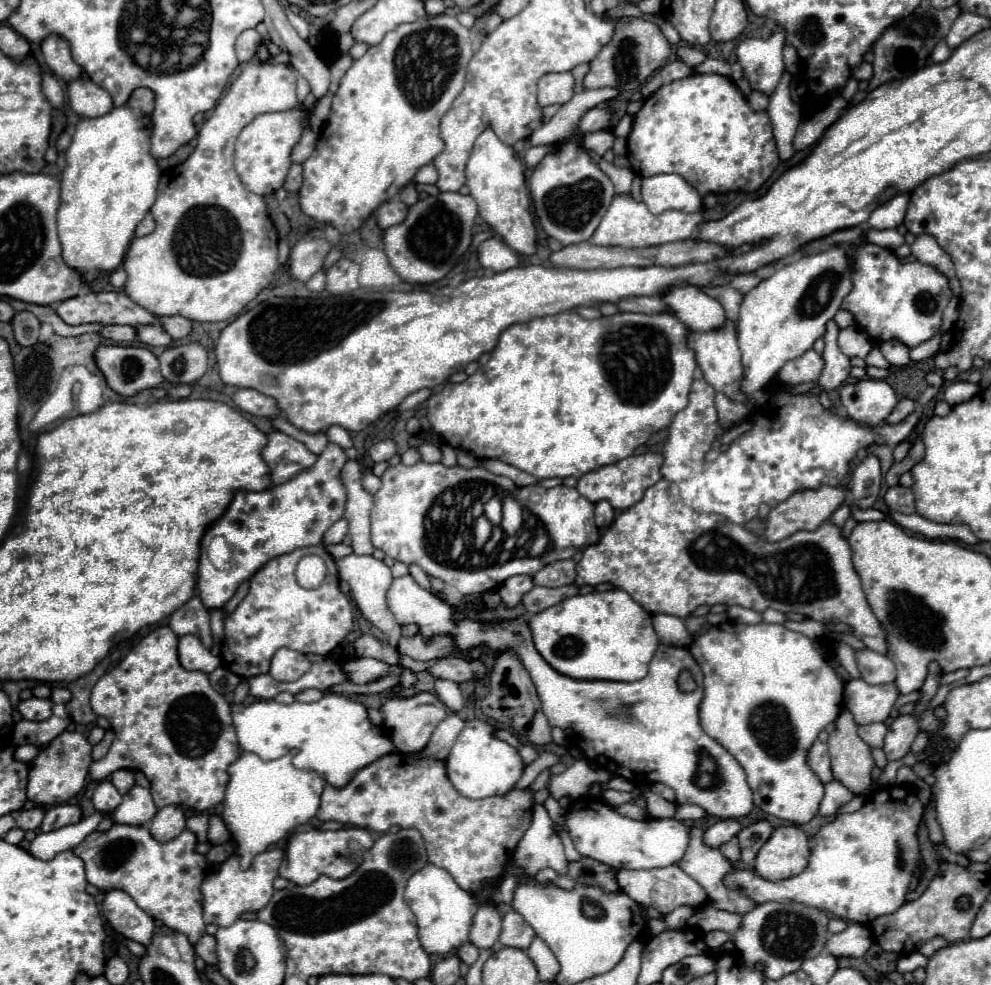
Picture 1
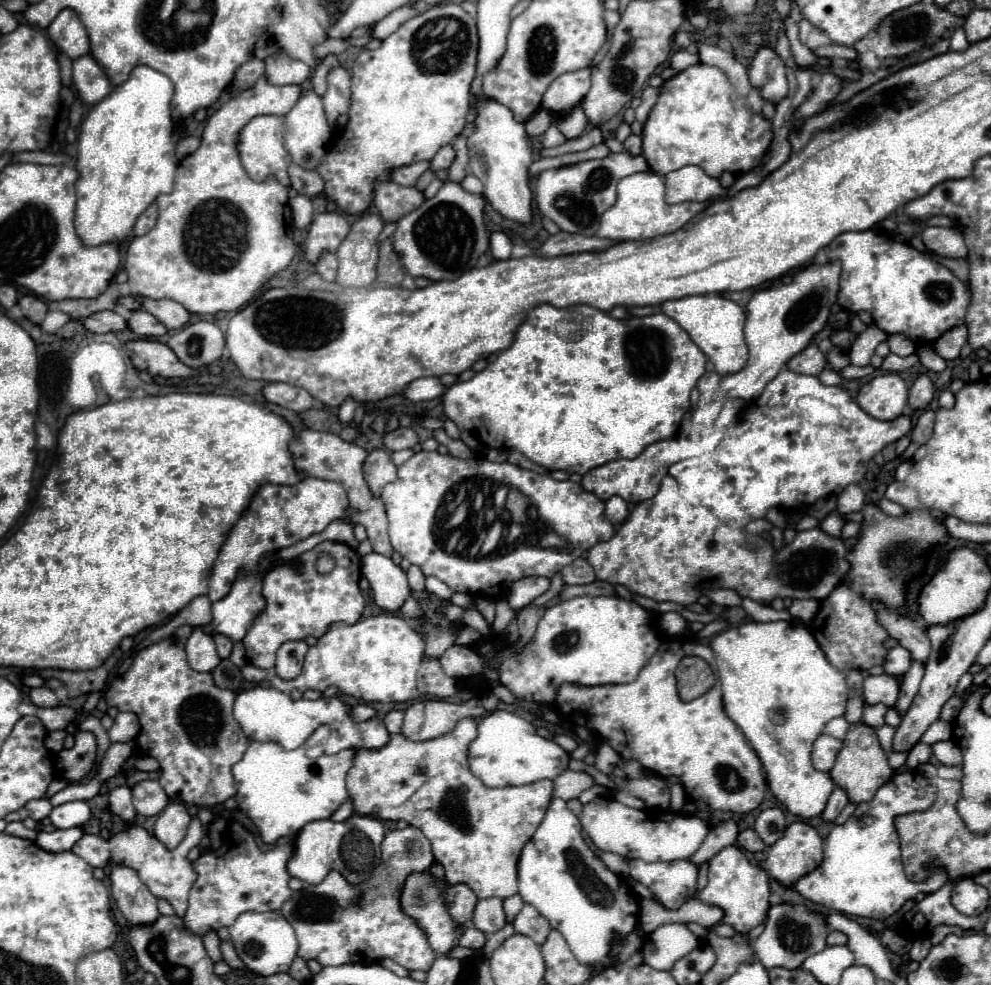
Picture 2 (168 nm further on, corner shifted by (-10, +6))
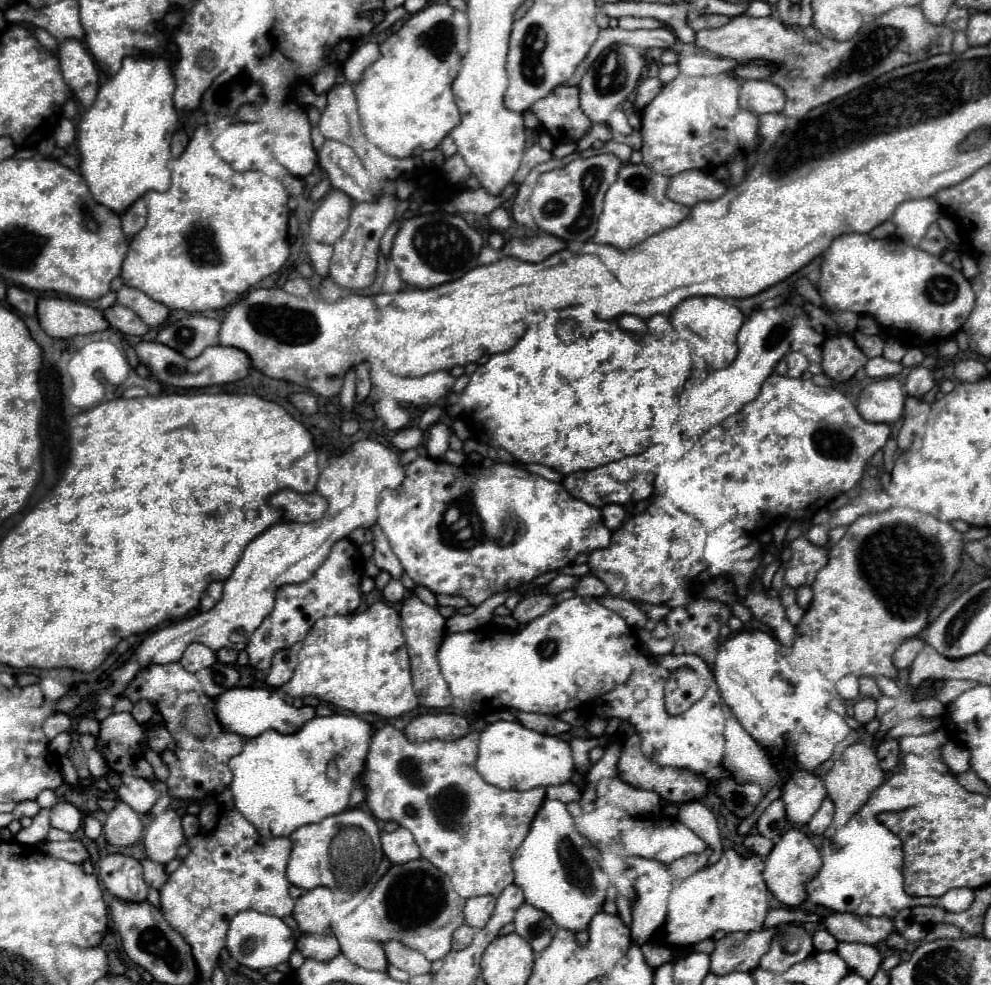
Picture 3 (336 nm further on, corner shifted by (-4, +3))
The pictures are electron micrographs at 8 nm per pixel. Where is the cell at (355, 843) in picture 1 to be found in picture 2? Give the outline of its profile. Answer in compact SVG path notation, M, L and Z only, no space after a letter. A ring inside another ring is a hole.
M352 815L342 823L312 821L302 827L294 843L294 855L288 861L288 873L304 883L320 883L332 869L342 873L350 883L362 883L380 863L380 843L384 839L384 825L380 819Z

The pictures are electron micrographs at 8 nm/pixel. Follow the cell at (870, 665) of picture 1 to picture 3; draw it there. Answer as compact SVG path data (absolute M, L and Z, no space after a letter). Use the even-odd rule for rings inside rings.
M910 638L908 642L904 642L902 646L898 646L896 654L894 654L894 666L898 670L902 668L908 668L912 664L912 660L916 658L916 654L922 650L924 642L920 638Z

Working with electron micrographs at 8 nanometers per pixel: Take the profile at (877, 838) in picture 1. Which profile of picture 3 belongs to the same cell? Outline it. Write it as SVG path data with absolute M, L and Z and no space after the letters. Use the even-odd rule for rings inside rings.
M892 774L880 788L876 788L868 802L852 816L852 820L836 830L836 834L824 840L824 866L808 882L808 900L834 912L852 912L860 916L888 916L894 918L904 908L916 906L940 906L948 912L968 910L974 892L970 888L950 890L940 898L912 898L904 892L902 880L902 840L892 834L884 824L876 820L880 812L898 812L912 806L912 788L904 774Z

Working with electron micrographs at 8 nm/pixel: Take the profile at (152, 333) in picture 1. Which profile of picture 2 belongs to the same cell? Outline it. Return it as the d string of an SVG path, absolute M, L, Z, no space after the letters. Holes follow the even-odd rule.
M132 311L130 319L128 319L128 327L140 335L140 337L160 337L160 335L166 335L166 327L156 319L152 317L148 311Z

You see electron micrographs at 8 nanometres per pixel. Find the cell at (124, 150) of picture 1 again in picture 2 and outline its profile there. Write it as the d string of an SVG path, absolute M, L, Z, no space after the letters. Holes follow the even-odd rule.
M146 65L132 71L130 79L116 87L106 99L92 107L88 117L78 129L78 181L76 181L76 211L74 227L86 247L106 245L112 241L126 241L136 225L136 219L154 203L160 193L170 193L174 185L174 173L178 165L174 141L172 141L172 117L170 99L174 87L166 75Z

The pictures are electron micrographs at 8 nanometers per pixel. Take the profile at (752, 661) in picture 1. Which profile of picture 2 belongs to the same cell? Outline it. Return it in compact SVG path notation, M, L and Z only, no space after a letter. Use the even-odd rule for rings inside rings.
M746 621L714 635L710 647L714 651L722 683L724 711L740 727L758 759L762 761L768 789L792 815L798 815L802 819L818 817L824 811L830 793L834 791L834 781L828 773L812 767L810 751L814 739L824 731L824 725L830 719L844 715L848 701L848 685L844 673L828 663L824 651L812 637L812 631L802 623Z

